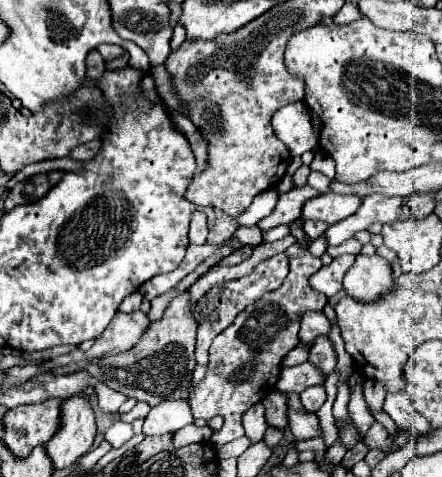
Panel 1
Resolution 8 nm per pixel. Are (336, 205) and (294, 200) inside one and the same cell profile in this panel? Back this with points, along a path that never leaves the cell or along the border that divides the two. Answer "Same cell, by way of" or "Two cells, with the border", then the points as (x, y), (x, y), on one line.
Two cells, with the border (301, 216), (304, 204), (306, 204), (306, 202), (309, 202), (312, 198), (317, 198), (318, 196), (321, 196), (321, 193)

